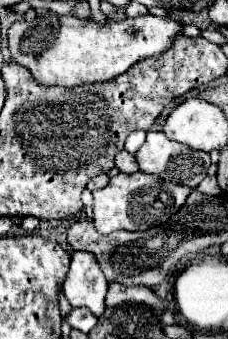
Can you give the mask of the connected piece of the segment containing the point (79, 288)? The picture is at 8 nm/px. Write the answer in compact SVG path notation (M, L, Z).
M73 251L71 255L71 269L67 273L67 279L63 283L63 293L69 301L71 307L87 307L95 317L101 317L103 311L105 311L105 293L107 293L107 279L103 275L103 271L99 269L95 257L91 253L85 253L85 251Z

